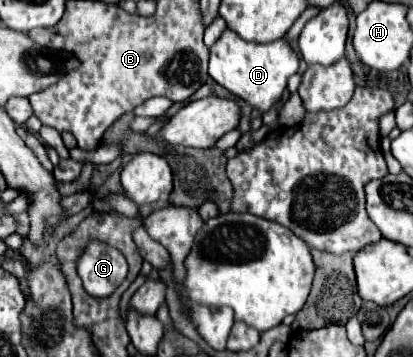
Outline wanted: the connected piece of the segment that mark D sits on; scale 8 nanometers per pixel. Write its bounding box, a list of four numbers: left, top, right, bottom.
[210,29,298,113]

